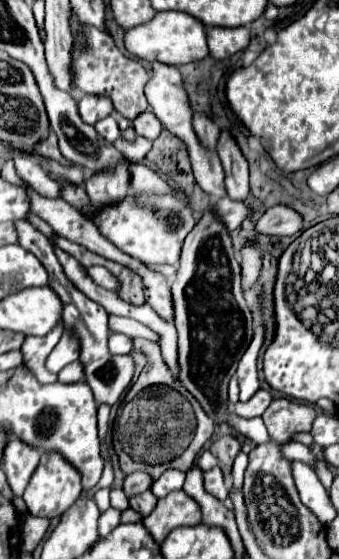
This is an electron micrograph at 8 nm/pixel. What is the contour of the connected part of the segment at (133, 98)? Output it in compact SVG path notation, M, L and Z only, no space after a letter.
M84 26L86 38L88 38L88 50L72 50L74 56L74 72L76 72L76 86L88 94L106 94L114 100L114 108L116 112L120 112L124 118L128 118L130 122L140 116L142 112L150 110L150 104L144 96L144 86L150 80L150 74L146 72L146 68L134 60L124 56L110 34L92 28L92 26Z

